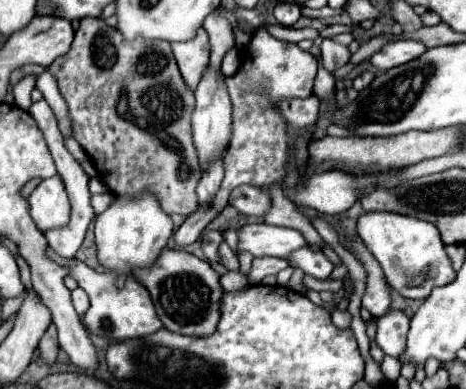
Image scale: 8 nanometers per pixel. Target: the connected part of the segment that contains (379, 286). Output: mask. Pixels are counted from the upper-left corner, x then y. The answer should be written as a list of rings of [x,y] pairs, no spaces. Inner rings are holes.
[[[361,239],[351,241],[351,247],[353,247],[353,253],[357,255],[357,259],[365,265],[365,271],[367,271],[367,291],[365,291],[361,303],[371,315],[381,317],[383,313],[389,311],[389,305],[391,305],[391,297],[389,297],[389,291],[387,291],[383,271],[379,267],[379,263],[371,257],[371,253],[367,251],[367,247],[363,245]]]

